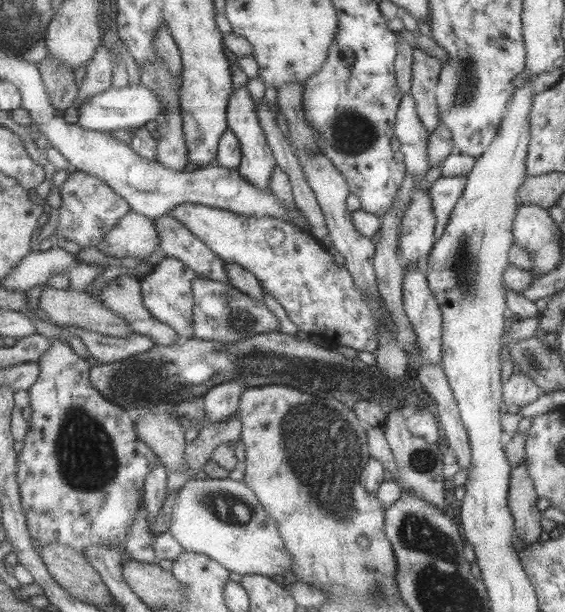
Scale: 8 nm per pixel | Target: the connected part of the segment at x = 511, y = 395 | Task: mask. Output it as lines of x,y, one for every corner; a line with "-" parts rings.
513,371
502,386
502,403
522,408
538,399
544,392
526,375

